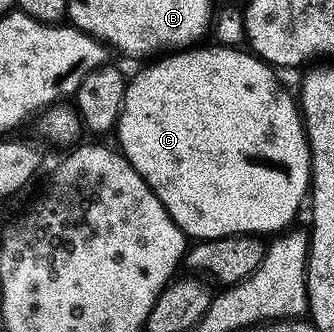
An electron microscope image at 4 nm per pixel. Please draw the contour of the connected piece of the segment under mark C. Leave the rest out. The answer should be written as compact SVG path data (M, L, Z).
M194 47L194 48L192 48L192 49L190 49L190 50L188 50L188 51L177 51L177 52L174 52L174 53L173 53L173 54L172 54L172 55L169 55L169 56L166 56L166 57L165 57L165 58L164 58L164 59L161 59L161 60L158 60L158 61L157 61L157 62L156 62L156 63L153 63L153 64L157 64L157 63L158 63L158 65L153 65L153 66L151 66L151 67L150 67L150 69L145 69L145 70L143 70L143 71L142 71L142 73L141 73L141 74L139 74L139 75L138 75L138 77L137 77L137 78L135 78L135 79L134 79L134 77L133 77L133 78L132 78L132 80L130 80L130 81L129 81L129 82L128 82L128 89L127 89L127 91L126 91L126 99L125 99L125 102L124 102L124 103L123 103L123 107L122 107L122 113L121 113L121 118L119 118L119 119L118 119L118 123L117 123L117 127L116 127L116 130L115 130L115 138L116 138L116 137L117 137L117 141L118 141L118 143L117 143L117 142L116 142L116 144L117 144L117 145L118 145L118 146L119 146L119 149L120 149L120 152L121 152L121 153L122 153L122 154L123 154L123 155L124 155L124 156L125 156L125 158L126 158L126 159L128 159L128 160L129 160L129 162L130 162L130 163L131 163L131 167L135 167L135 171L136 171L136 172L137 172L137 173L138 173L138 174L139 174L139 175L140 175L140 176L141 176L141 177L142 177L142 179L143 179L143 180L144 180L144 181L145 181L145 182L146 182L146 183L147 183L147 187L151 187L151 191L155 191L155 195L156 195L156 196L157 196L157 198L158 198L158 199L159 199L159 203L163 203L163 207L167 207L167 211L168 211L168 212L169 212L169 214L170 214L170 215L171 215L171 219L175 219L175 223L176 223L176 224L177 224L177 226L179 226L179 228L180 228L180 229L181 229L181 230L183 230L183 231L184 231L184 233L185 233L185 236L186 236L186 238L189 238L189 239L196 239L196 240L197 240L197 241L198 241L198 242L204 242L204 241L213 241L213 240L223 240L223 239L224 239L224 237L237 237L237 236L247 236L247 235L249 235L249 234L254 234L254 235L266 235L266 234L265 234L265 233L275 233L275 234L273 234L273 235L281 235L281 234L284 234L284 233L285 233L285 232L286 232L286 231L284 231L284 229L285 229L285 228L287 228L287 227L288 227L288 225L289 225L289 224L291 224L291 223L292 223L292 221L293 221L293 220L295 220L295 219L296 219L296 217L297 217L297 216L299 216L299 215L300 215L300 213L301 213L301 204L303 204L303 203L304 203L304 201L305 201L305 204L306 204L306 201L307 201L307 198L308 198L308 197L309 197L309 196L310 196L310 193L311 193L311 182L312 182L312 180L313 180L313 160L312 160L312 159L311 159L311 150L310 150L310 149L309 149L309 141L308 141L308 135L307 135L307 134L306 134L306 133L305 133L305 122L304 122L304 121L303 121L303 120L302 120L302 111L301 111L301 109L300 109L300 108L299 108L299 105L298 105L298 102L297 102L297 101L296 101L296 100L295 100L295 97L294 97L294 94L293 94L293 97L292 97L292 95L291 95L291 94L289 94L289 93L288 93L288 91L287 91L287 90L285 90L285 89L284 89L284 87L283 87L283 86L281 86L281 81L280 81L280 79L279 79L279 78L277 78L277 77L280 77L280 76L278 76L278 74L277 74L277 73L276 73L276 72L275 72L275 70L274 70L274 68L273 68L273 66L272 66L272 65L266 65L266 64L265 64L265 62L264 62L264 61L262 61L262 60L261 60L261 58L260 58L260 57L258 57L258 56L256 56L256 55L254 55L254 54L253 54L253 53L252 53L252 52L249 52L249 51L244 51L244 52L245 52L245 53L240 53L240 52L241 52L241 51L242 51L242 50L241 50L241 49L240 49L240 48L237 48L237 47L216 47L216 48L217 48L217 49L205 49L205 48L206 48L206 47Z

